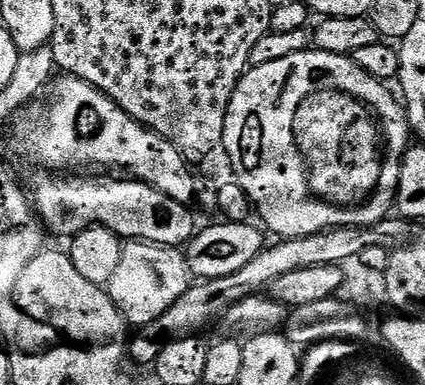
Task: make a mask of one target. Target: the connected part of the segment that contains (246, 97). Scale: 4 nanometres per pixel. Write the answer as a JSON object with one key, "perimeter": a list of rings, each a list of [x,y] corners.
{"perimeter":[[[307,47],[304,51],[292,55],[284,55],[284,59],[276,59],[276,63],[247,68],[230,100],[222,136],[224,153],[226,149],[227,155],[230,156],[230,165],[234,168],[233,180],[237,181],[240,187],[244,187],[253,212],[259,217],[257,220],[267,230],[270,228],[275,233],[275,238],[307,237],[345,225],[380,223],[391,216],[395,208],[394,193],[398,190],[395,165],[396,162],[400,163],[406,154],[406,149],[402,147],[396,149],[394,157],[388,157],[384,171],[376,171],[378,175],[382,175],[382,193],[378,193],[378,196],[370,201],[370,205],[366,205],[366,209],[340,211],[330,209],[330,205],[324,205],[320,209],[320,215],[320,211],[315,207],[316,203],[304,192],[307,176],[304,175],[303,165],[297,158],[290,112],[293,112],[294,105],[297,105],[304,92],[316,89],[317,84],[326,79],[326,75],[342,75],[338,73],[350,73],[349,80],[356,83],[359,90],[378,101],[378,112],[382,114],[382,118],[394,123],[407,120],[403,102],[396,93],[394,98],[387,82],[372,79],[368,71],[356,67],[353,56],[332,55],[328,51],[313,47]]]}

